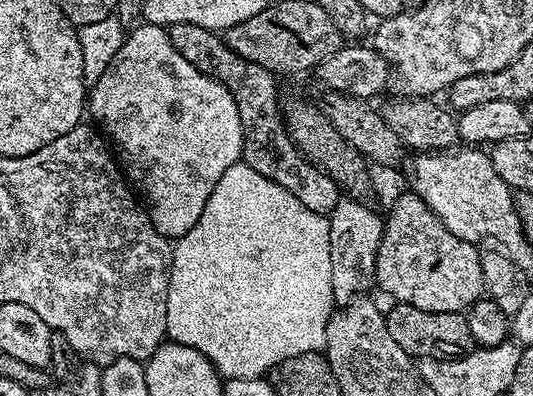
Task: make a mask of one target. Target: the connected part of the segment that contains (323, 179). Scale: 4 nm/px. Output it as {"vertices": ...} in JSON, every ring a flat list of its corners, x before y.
{"vertices":[[175,24,168,27,171,44,175,44,175,52,187,60,187,64,195,64,203,76,211,76,211,80,219,80,227,92,235,100,239,108,241,126,245,130,245,143,241,149,243,161,255,172,267,176,275,184,287,188,299,204,307,204,311,212,329,215,335,208,339,197,339,187,318,166,313,166,297,151,297,146,285,129,282,117,282,103,277,103,278,79,267,68,254,62,243,60,225,42,218,31,199,28,199,24]]}

